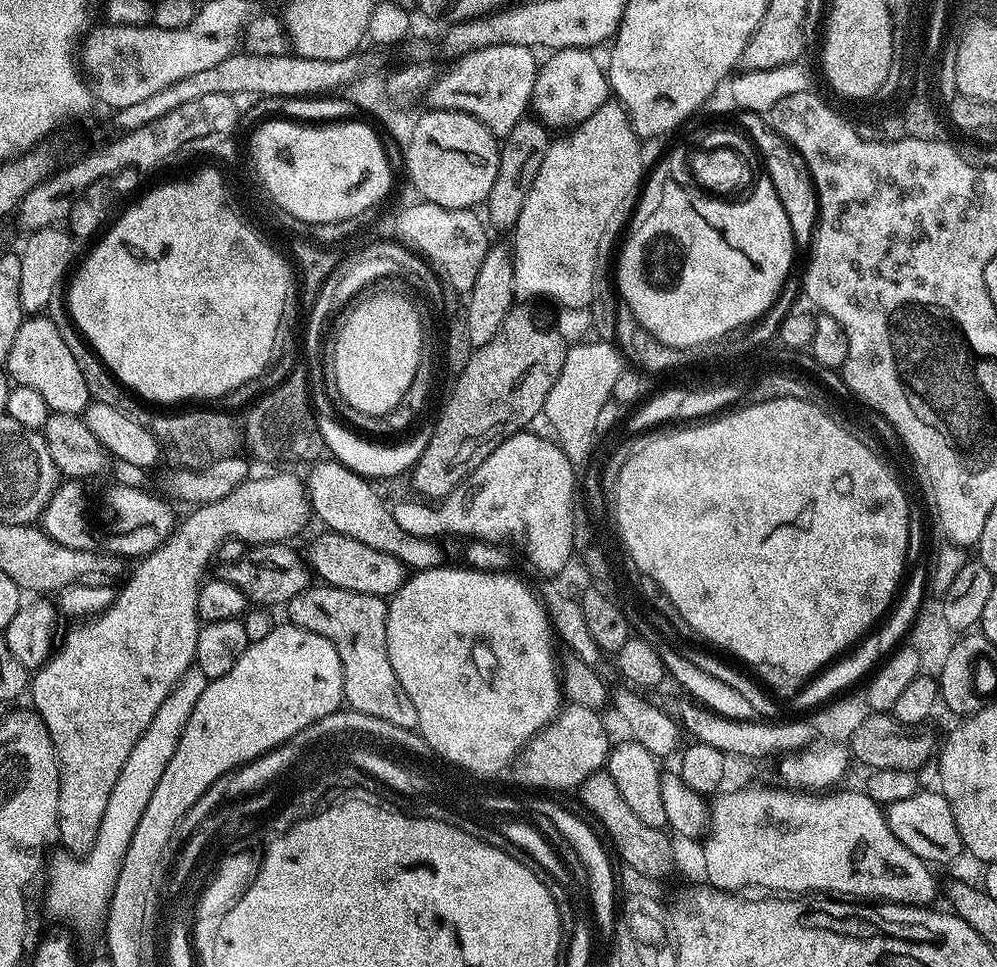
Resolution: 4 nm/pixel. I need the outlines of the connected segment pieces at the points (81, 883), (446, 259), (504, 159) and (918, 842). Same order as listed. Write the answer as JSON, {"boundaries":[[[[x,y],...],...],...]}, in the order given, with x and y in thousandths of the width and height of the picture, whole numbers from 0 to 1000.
{"boundaries":[[[[191,693],[177,706],[177,713],[166,726],[158,730],[158,738],[154,738],[150,751],[146,751],[134,776],[130,776],[130,784],[126,784],[122,800],[118,800],[118,809],[110,821],[110,829],[106,829],[106,842],[102,842],[102,854],[98,854],[98,867],[91,879],[82,886],[63,879],[57,879],[53,885],[51,882],[46,893],[48,923],[44,927],[44,935],[54,950],[80,964],[103,961],[108,946],[108,931],[112,928],[114,912],[118,912],[122,887],[126,887],[138,846],[142,846],[142,838],[146,838],[150,821],[154,821],[154,813],[158,813],[158,805],[162,805],[162,796],[171,792],[171,784],[175,784],[179,763],[183,763],[183,755],[195,734],[195,726],[203,722],[203,714],[207,714],[209,705],[200,693]]],[[[426,207],[407,214],[401,221],[397,217],[384,218],[378,226],[380,247],[401,249],[420,261],[439,283],[448,285],[453,297],[472,301],[478,281],[489,263],[491,247],[486,229],[479,219],[469,215],[449,215]]],[[[527,122],[512,134],[510,141],[505,142],[502,149],[502,162],[499,163],[499,180],[495,183],[495,192],[491,192],[491,201],[487,208],[489,223],[487,228],[494,236],[502,240],[513,241],[520,230],[520,221],[524,221],[524,213],[528,213],[528,201],[532,201],[532,192],[536,192],[536,184],[540,184],[540,176],[544,173],[544,163],[548,163],[548,155],[552,148],[551,133],[547,132],[541,124],[537,122]]],[[[921,818],[913,825],[905,825],[905,829],[890,832],[889,843],[897,867],[901,867],[901,871],[905,871],[913,883],[925,887],[932,895],[951,893],[965,885],[967,872],[961,862],[955,835],[947,820]]]]}

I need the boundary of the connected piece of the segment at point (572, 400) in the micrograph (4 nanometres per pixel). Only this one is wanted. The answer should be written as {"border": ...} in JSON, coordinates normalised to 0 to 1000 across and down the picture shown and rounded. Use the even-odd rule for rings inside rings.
{"border":[[[592,352],[590,356],[575,357],[565,374],[565,381],[553,400],[546,417],[545,431],[556,445],[557,456],[575,482],[586,479],[598,457],[598,437],[601,425],[613,415],[617,393],[626,384],[621,361],[611,353]]]}

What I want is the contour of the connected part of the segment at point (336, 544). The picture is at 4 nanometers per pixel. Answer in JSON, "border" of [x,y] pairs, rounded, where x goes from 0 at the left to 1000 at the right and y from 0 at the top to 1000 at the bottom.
{"border":[[[326,549],[324,553],[319,555],[314,560],[313,568],[307,571],[307,579],[312,590],[316,595],[318,592],[328,607],[392,618],[411,595],[410,588],[406,587],[403,581],[399,581],[399,577],[383,573],[383,569],[367,565],[367,560],[359,560],[338,550]]]}

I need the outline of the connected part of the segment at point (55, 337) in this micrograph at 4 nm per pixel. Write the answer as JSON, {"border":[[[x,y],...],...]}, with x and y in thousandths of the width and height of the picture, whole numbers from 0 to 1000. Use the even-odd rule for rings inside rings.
{"border":[[[32,325],[21,331],[18,345],[14,345],[14,358],[10,358],[6,380],[7,388],[16,397],[30,399],[30,403],[42,407],[49,426],[79,430],[90,416],[86,391],[82,391],[78,374],[74,374],[62,345],[58,345],[58,338],[47,325]]]}

